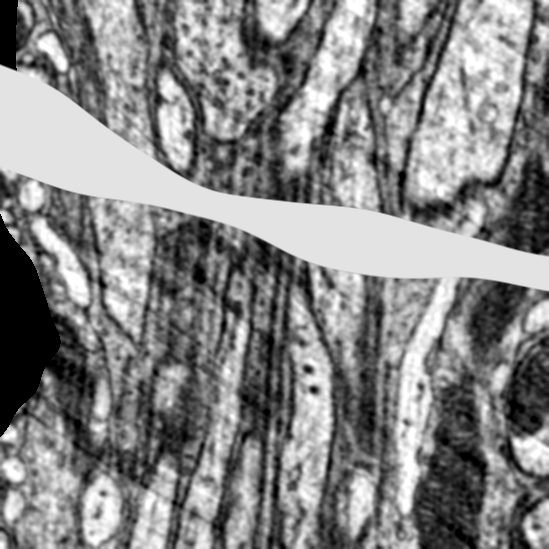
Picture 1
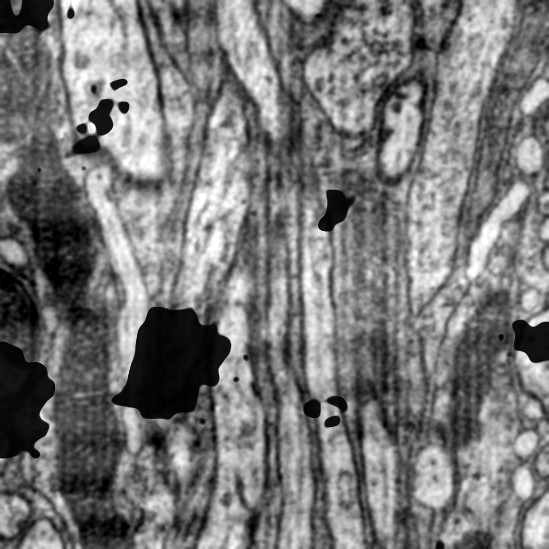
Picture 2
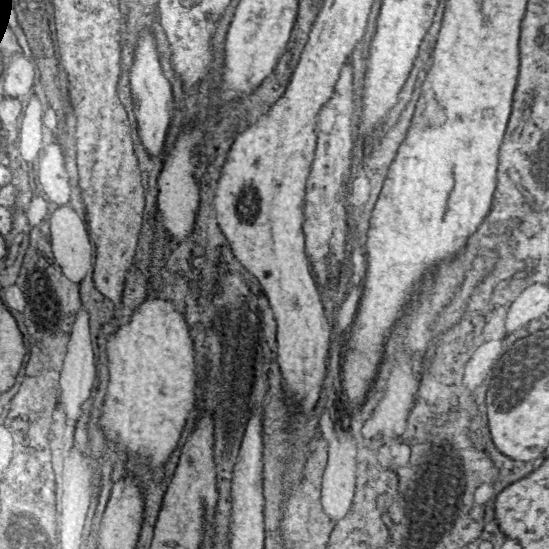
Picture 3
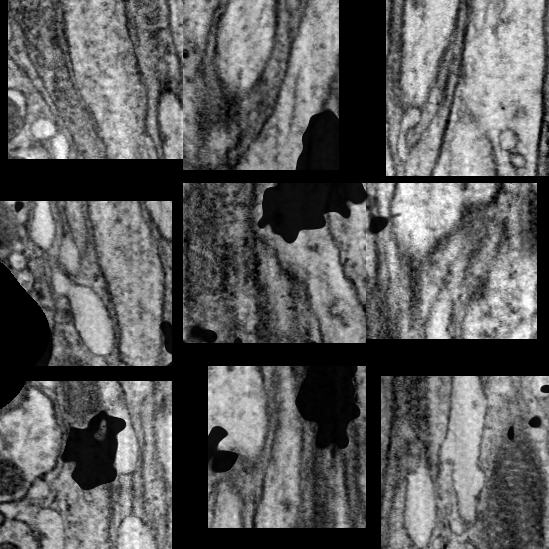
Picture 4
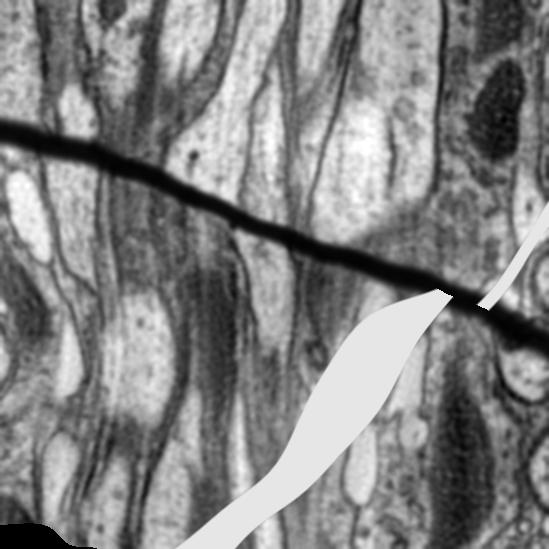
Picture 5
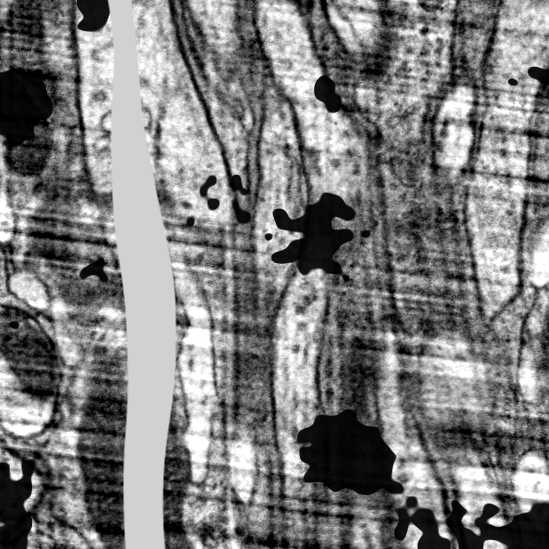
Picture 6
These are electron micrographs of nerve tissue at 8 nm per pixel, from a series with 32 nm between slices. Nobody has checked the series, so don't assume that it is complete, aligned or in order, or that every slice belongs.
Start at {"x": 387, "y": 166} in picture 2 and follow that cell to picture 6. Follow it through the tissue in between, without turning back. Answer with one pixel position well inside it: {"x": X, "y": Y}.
{"x": 453, "y": 125}

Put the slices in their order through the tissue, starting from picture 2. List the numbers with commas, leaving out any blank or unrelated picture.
2, 1, 6, 4, 5, 3

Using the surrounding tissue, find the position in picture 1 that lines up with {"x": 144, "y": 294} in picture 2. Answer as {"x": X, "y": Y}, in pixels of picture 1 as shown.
{"x": 404, "y": 363}

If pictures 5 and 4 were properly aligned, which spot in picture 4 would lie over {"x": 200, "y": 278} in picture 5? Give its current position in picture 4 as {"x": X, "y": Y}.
{"x": 271, "y": 331}

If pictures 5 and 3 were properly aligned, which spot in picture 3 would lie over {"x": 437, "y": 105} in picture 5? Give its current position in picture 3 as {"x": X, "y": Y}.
{"x": 501, "y": 140}

